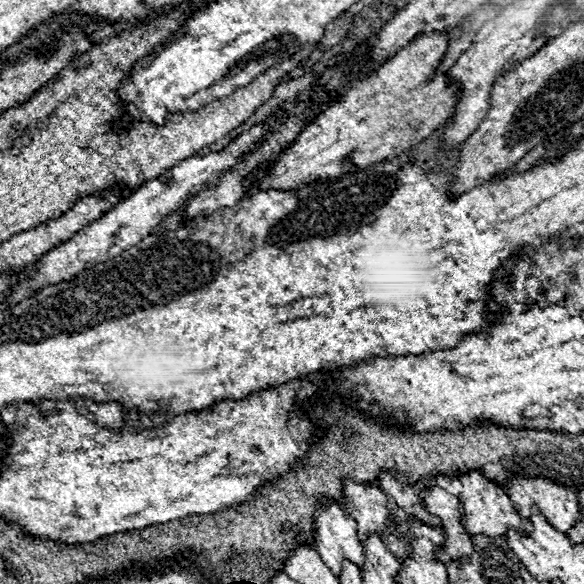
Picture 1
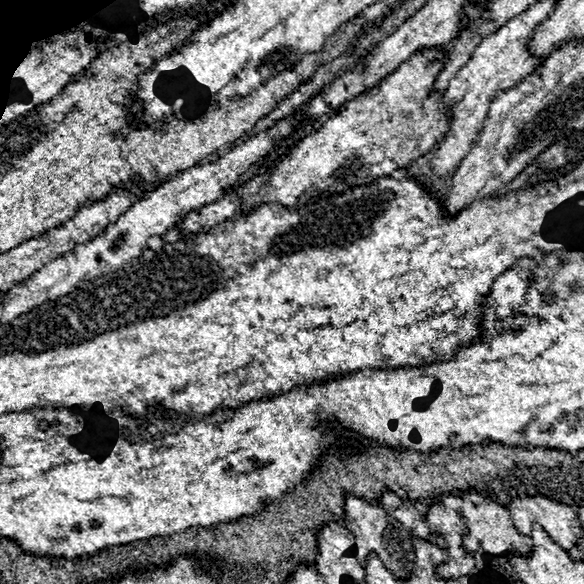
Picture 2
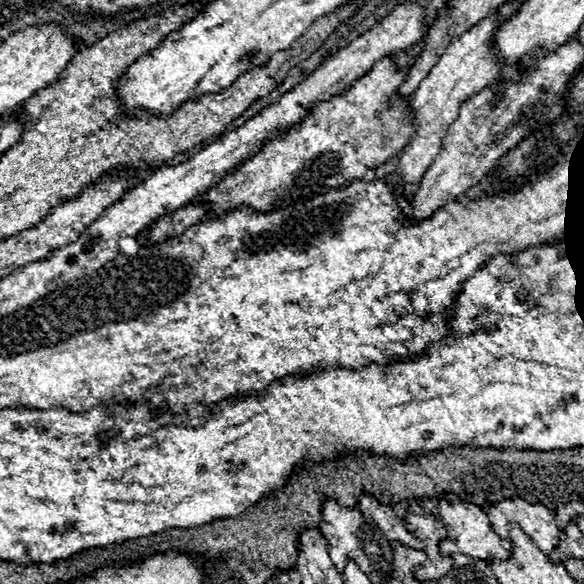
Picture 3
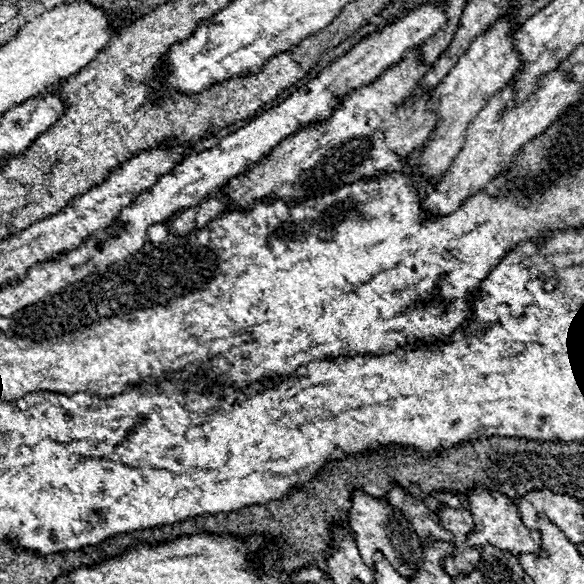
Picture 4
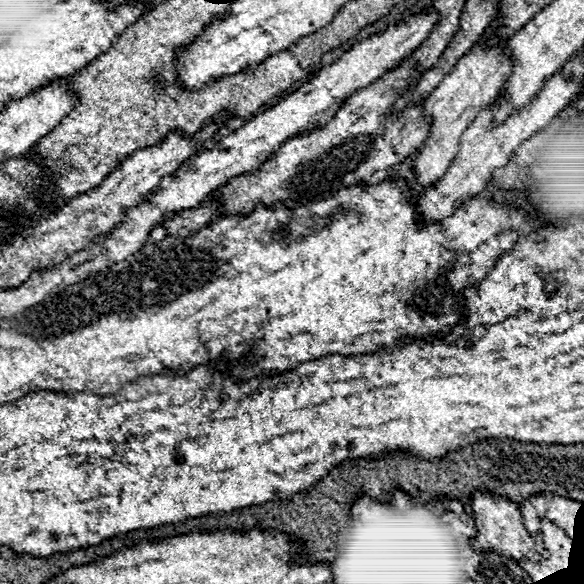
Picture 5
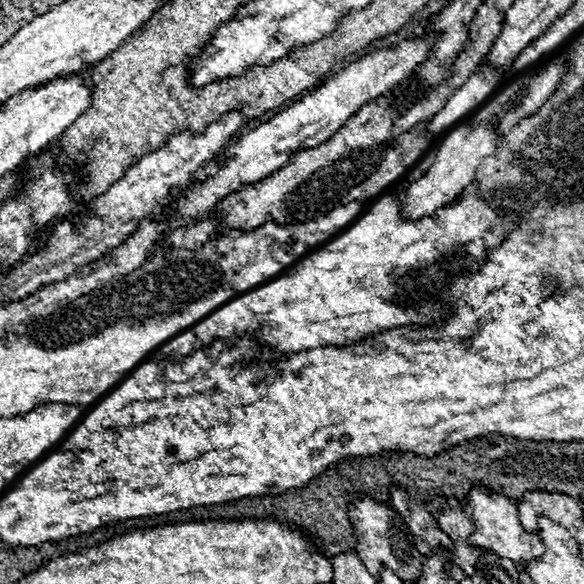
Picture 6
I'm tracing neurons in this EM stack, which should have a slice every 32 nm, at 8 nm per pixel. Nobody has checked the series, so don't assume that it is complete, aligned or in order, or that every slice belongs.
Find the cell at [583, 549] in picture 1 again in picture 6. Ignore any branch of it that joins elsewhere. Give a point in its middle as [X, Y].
[562, 573]

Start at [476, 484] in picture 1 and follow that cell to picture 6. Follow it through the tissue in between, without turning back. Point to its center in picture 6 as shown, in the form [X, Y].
[497, 526]

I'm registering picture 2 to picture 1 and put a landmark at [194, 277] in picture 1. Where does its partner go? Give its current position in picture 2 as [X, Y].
[193, 289]

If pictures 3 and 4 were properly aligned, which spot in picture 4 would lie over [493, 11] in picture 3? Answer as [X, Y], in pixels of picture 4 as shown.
[522, 0]

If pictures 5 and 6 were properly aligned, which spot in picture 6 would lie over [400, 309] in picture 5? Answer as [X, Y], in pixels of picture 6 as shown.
[393, 301]

